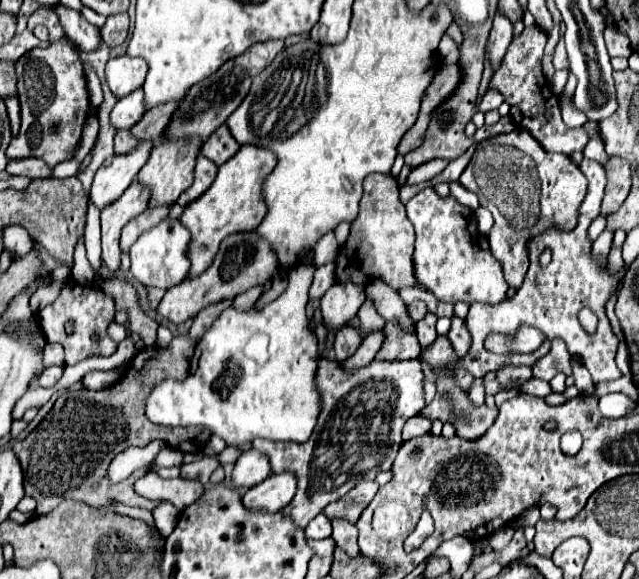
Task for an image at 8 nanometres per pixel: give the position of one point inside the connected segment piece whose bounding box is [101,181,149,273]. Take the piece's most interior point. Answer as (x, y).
(114, 217)

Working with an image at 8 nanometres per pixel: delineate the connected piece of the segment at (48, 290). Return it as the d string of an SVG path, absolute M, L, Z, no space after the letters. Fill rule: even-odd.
M69 277L69 279L65 279L65 281L53 281L53 283L47 285L47 287L39 287L39 289L31 295L31 309L33 309L35 313L39 313L47 303L51 303L51 301L57 297L57 293L59 293L61 289L65 289L67 285L73 285L73 283L75 283L75 279Z

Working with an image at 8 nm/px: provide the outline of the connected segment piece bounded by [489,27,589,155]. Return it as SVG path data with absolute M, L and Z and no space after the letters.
M537 27L525 29L519 37L515 37L511 41L507 55L501 61L501 67L497 69L497 73L493 75L489 85L493 85L493 89L499 89L499 93L505 95L505 101L511 105L511 119L515 121L517 127L529 129L531 135L535 139L539 139L539 143L547 151L571 155L573 151L583 151L589 137L583 127L567 129L563 125L559 107L547 109L547 103L551 103L551 97L555 97L555 95L551 93L551 87L541 71L541 57L543 57L545 41L547 41L547 37L545 37L543 29L537 29Z

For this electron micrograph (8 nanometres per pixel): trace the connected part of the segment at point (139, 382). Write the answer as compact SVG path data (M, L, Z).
M185 335L175 337L167 349L145 347L131 361L125 377L111 385L111 389L71 389L57 397L53 409L37 425L37 429L33 429L23 441L17 441L13 445L13 453L17 455L25 475L25 495L37 499L37 515L53 511L65 499L85 501L91 507L105 507L111 499L117 499L125 505L145 507L149 511L161 504L160 501L143 499L135 493L135 477L127 477L125 481L113 485L107 481L105 471L113 455L117 455L125 447L145 447L153 439L163 439L169 447L181 453L197 453L205 447L207 439L211 437L211 431L207 427L167 427L155 425L149 421L149 417L145 417L145 401L155 385L165 379L185 379L189 375L193 347L195 345L187 341Z

